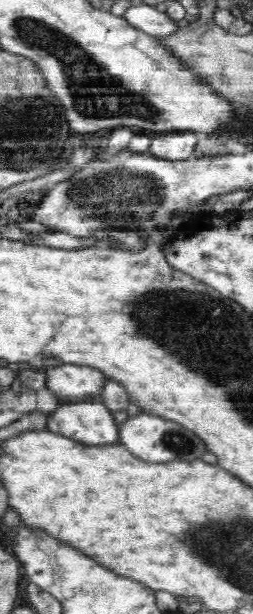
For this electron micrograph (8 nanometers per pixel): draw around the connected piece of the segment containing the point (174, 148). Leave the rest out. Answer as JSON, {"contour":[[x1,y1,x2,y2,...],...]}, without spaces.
{"contour":[[167,132,152,138,147,154,168,162,187,161,192,158,197,142,193,132]]}

